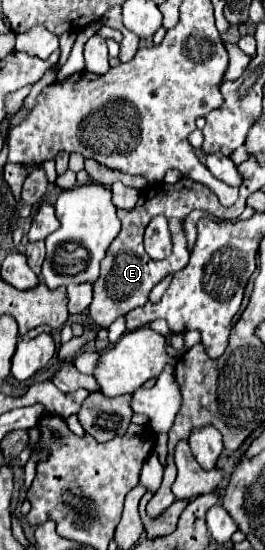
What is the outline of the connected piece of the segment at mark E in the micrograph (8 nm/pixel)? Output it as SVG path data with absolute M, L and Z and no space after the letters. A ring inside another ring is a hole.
M180 178L176 184L152 184L148 190L144 190L136 202L136 206L132 210L122 210L118 208L118 218L122 222L122 228L118 232L118 236L114 238L114 242L110 244L106 258L100 262L100 276L94 282L94 296L92 296L92 304L90 304L90 316L92 320L102 326L108 328L118 316L128 314L130 310L144 306L148 302L148 294L150 290L168 274L174 274L178 270L182 270L188 264L188 250L184 244L184 234L182 234L182 226L180 220L200 208L200 210L208 210L214 212L216 218L220 220L234 220L243 212L246 206L246 198L239 197L234 205L230 207L220 206L216 194L204 186L202 182L194 182L190 178ZM162 214L168 220L168 228L172 232L172 254L164 260L152 260L146 252L144 252L144 244L142 244L142 236L144 236L144 228L150 222L152 216Z

